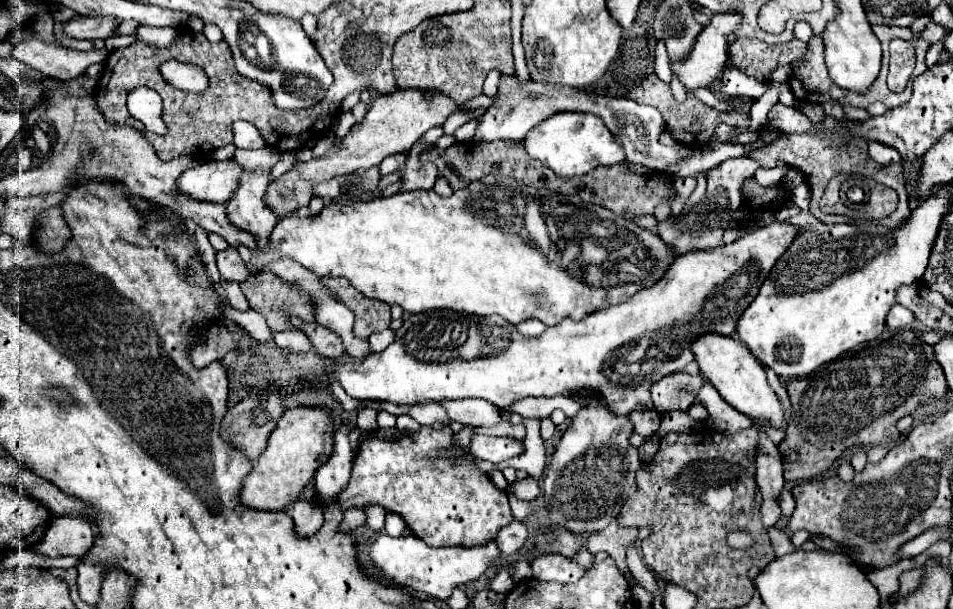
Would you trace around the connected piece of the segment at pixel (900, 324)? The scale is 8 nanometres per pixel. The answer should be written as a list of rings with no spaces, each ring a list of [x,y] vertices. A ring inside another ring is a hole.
[[[897,303],[897,305],[893,305],[893,307],[891,307],[891,311],[889,311],[889,315],[887,315],[887,327],[889,327],[891,331],[909,329],[909,327],[913,325],[913,321],[915,321],[913,313],[911,313],[909,309],[901,307],[899,303]]]

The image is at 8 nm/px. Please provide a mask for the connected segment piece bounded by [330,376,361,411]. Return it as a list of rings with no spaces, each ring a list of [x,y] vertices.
[[[330,376],[332,379],[331,389],[335,397],[340,401],[342,407],[346,411],[352,411],[357,409],[360,405],[361,401],[349,396],[342,386],[337,382],[333,377]]]

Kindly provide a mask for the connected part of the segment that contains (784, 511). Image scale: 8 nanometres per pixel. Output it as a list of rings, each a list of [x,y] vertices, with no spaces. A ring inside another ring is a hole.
[[[783,489],[783,491],[779,493],[777,503],[779,503],[779,507],[781,507],[781,515],[783,515],[783,517],[789,517],[789,515],[793,513],[793,509],[795,509],[795,499],[793,499],[791,491],[787,491],[787,489]]]

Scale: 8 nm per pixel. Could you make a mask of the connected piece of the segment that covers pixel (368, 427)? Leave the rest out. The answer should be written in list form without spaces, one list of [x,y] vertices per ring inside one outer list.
[[[361,409],[357,415],[357,427],[365,433],[371,433],[377,429],[377,413],[379,409]]]

